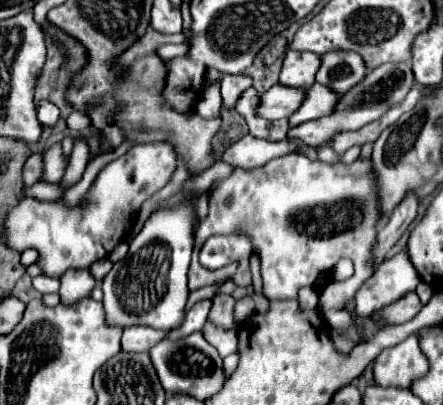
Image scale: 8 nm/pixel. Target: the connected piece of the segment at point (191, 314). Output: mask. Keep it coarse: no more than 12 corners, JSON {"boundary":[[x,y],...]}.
{"boundary":[[200,300],[188,310],[186,322],[168,332],[168,340],[202,330],[212,302]]}

